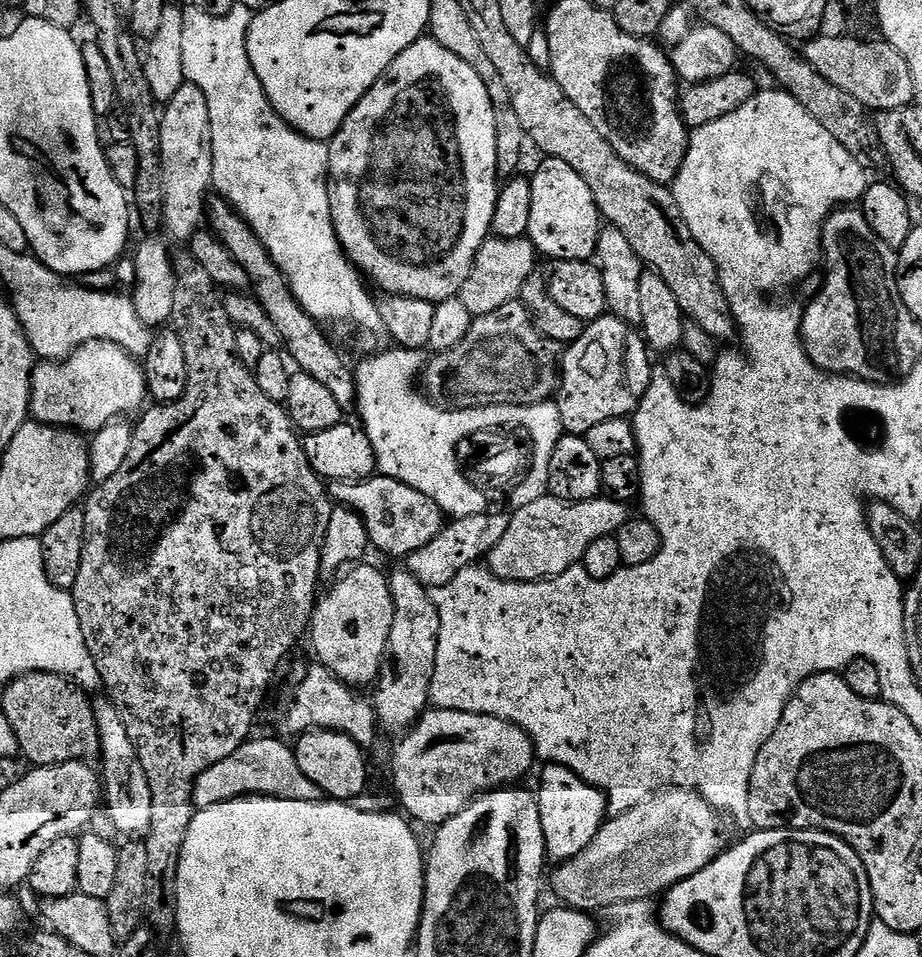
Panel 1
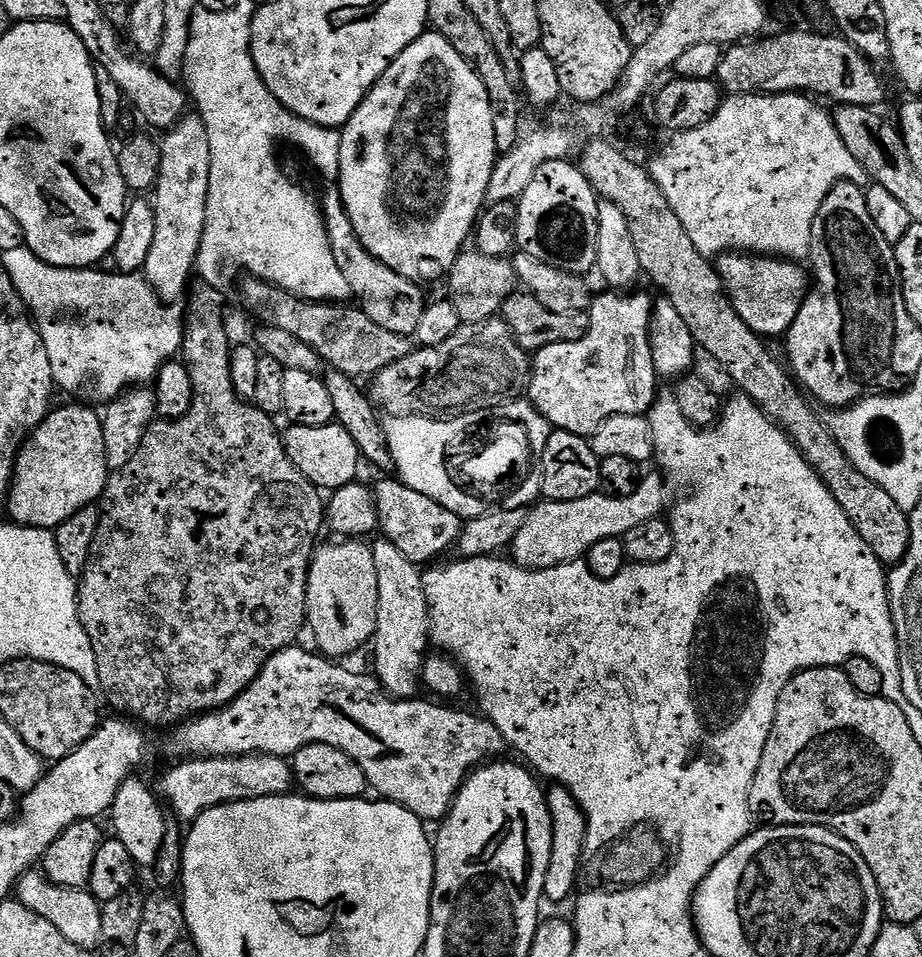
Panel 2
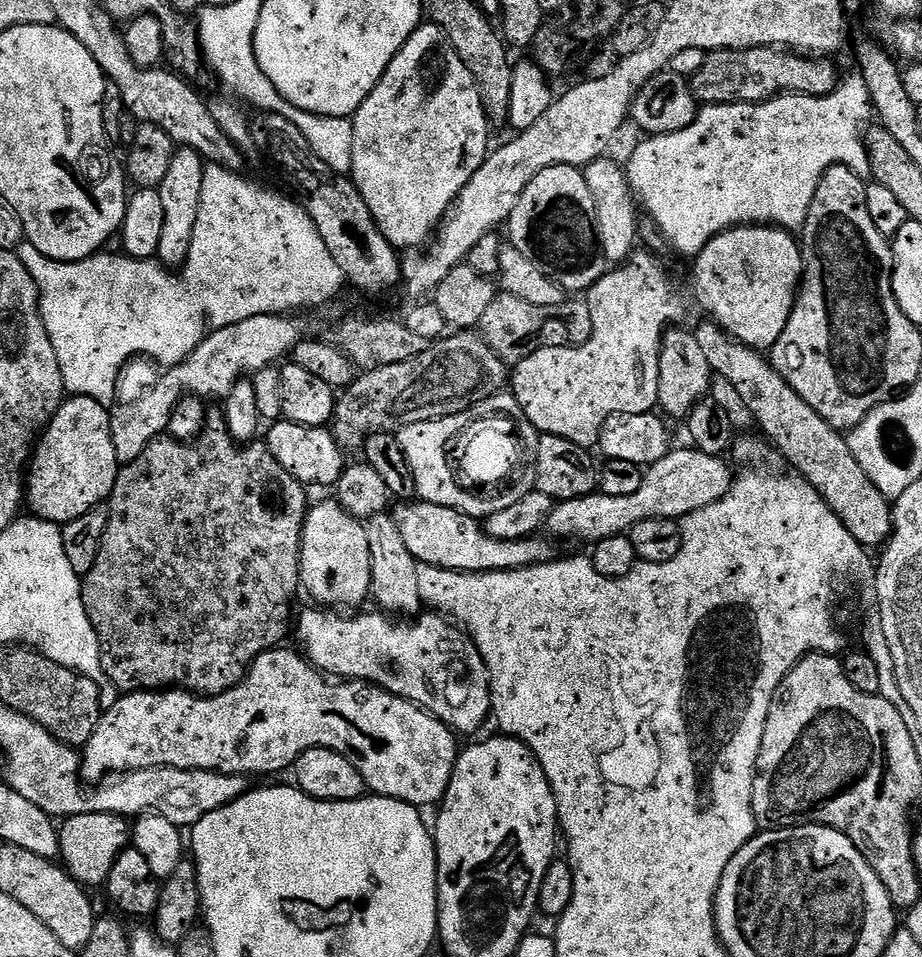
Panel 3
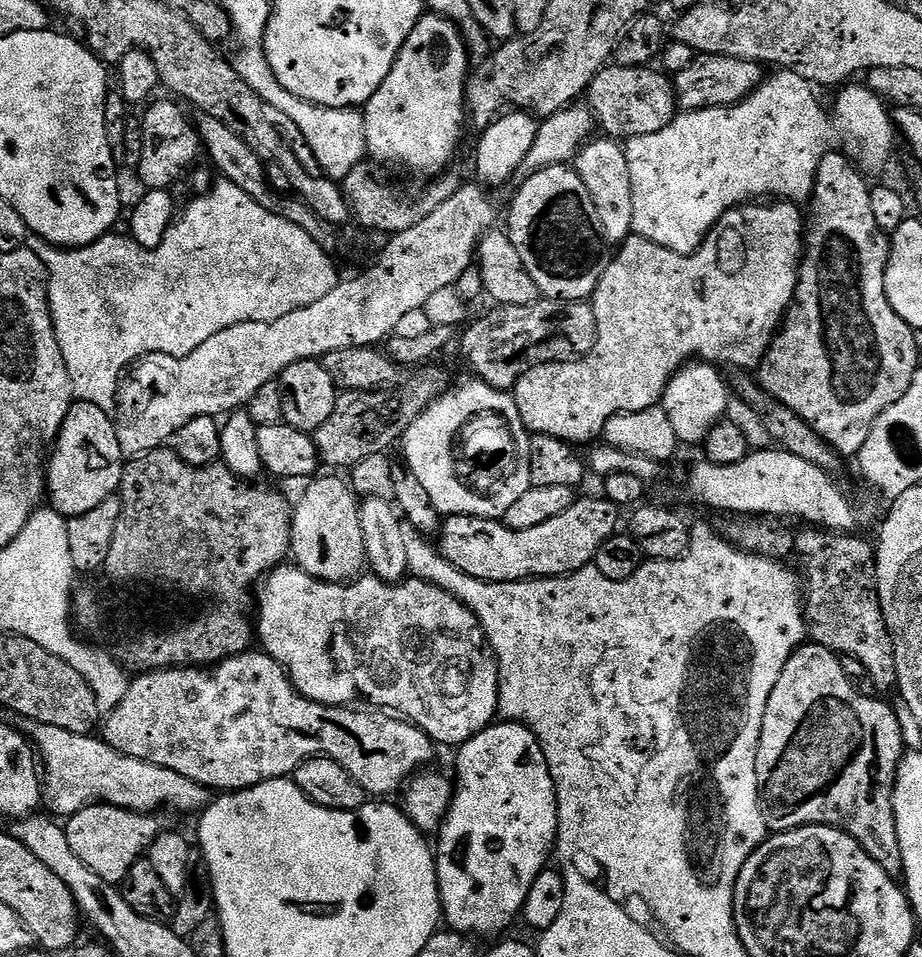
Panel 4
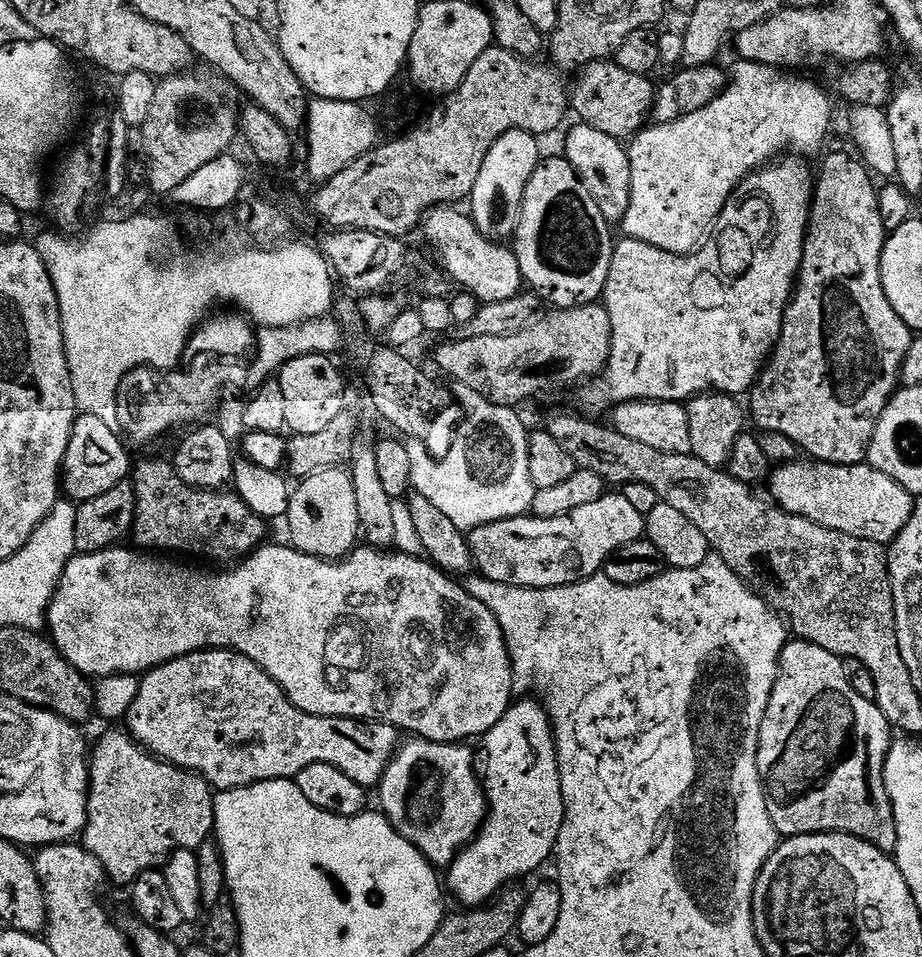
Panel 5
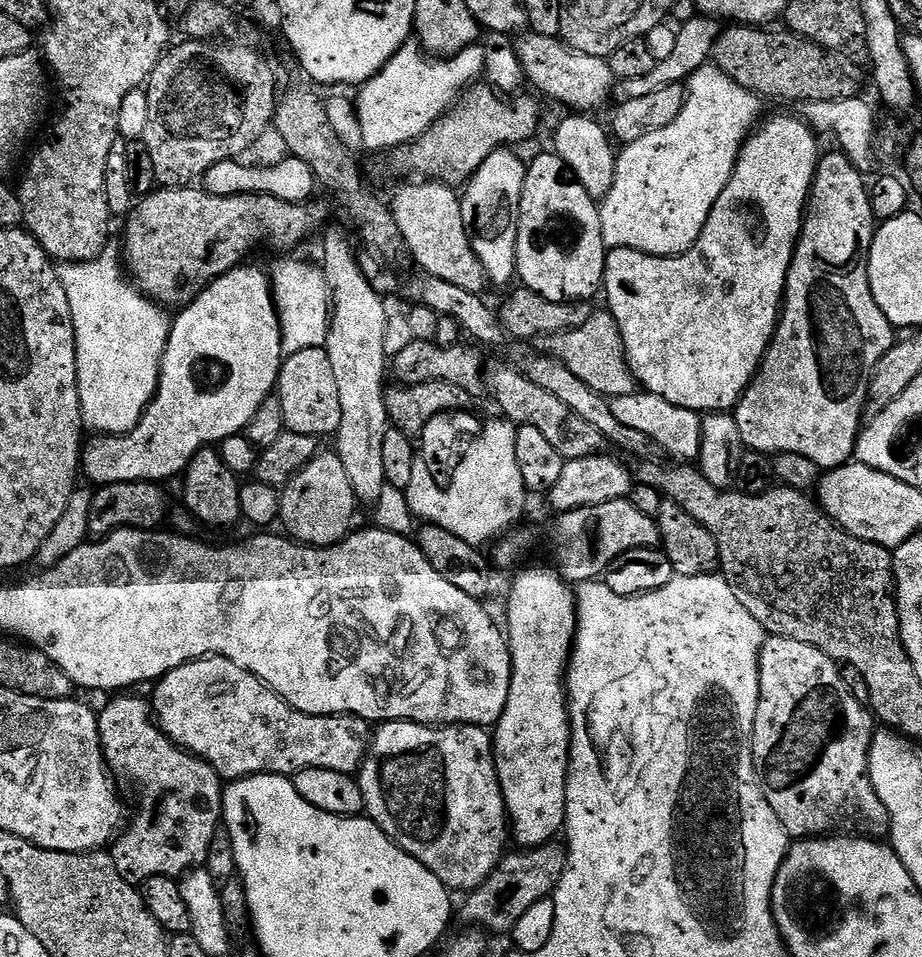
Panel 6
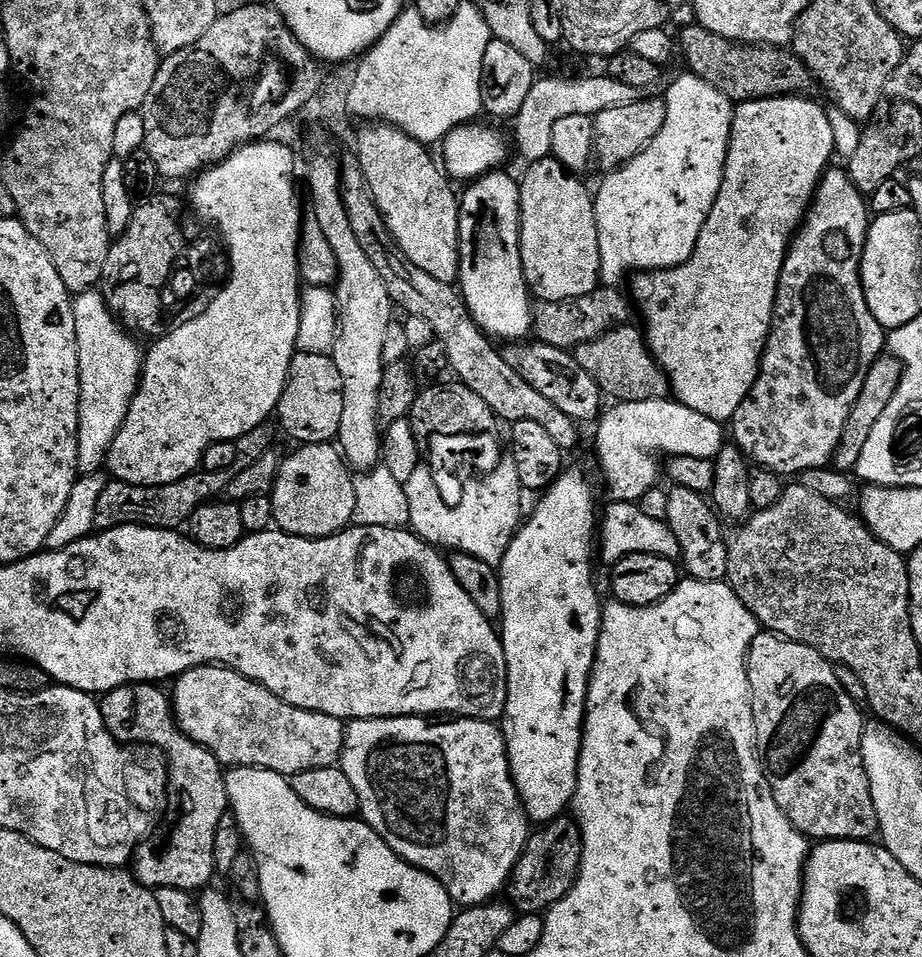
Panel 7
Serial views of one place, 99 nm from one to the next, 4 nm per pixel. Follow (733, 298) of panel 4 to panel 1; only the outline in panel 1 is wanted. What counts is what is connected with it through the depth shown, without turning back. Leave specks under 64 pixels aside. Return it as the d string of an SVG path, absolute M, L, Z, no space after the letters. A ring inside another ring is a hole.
M611 314L591 321L584 333L567 345L558 373L558 395L554 402L560 411L560 423L564 425L565 433L587 434L594 430L594 426L598 426L598 422L606 422L619 416L631 417L650 386L654 365L648 361L648 356L650 357L650 349L643 335L633 325L622 322Z

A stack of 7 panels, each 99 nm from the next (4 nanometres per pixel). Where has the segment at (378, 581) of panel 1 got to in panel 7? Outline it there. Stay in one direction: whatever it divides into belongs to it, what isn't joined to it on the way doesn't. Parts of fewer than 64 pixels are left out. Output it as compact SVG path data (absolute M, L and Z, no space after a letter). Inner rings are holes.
M329 442L305 444L295 450L281 463L280 475L270 493L275 527L311 540L343 532L352 524L356 482L339 447Z

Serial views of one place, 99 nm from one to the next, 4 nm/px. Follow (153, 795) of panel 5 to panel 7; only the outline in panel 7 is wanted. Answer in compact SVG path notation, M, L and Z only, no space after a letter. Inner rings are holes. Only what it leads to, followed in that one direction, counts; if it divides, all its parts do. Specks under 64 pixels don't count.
M149 682L147 684L127 684L126 686L118 686L114 690L103 693L99 697L98 703L102 710L102 718L106 722L106 730L110 730L112 737L120 741L121 745L124 746L147 746L150 748L159 748L161 752L165 753L168 758L168 798L167 803L172 804L172 808L176 812L180 812L180 817L176 820L176 825L169 830L165 836L155 836L155 834L149 835L145 838L140 845L136 848L136 854L130 861L131 871L134 873L136 880L139 884L144 884L147 888L173 888L174 890L186 890L187 892L196 894L201 890L209 887L213 883L212 876L217 875L216 863L214 862L214 833L218 831L218 822L222 822L224 816L229 815L230 805L228 803L228 791L226 790L226 782L224 781L226 775L225 765L220 763L220 759L216 757L209 748L204 748L198 742L194 742L191 738L186 735L185 732L180 728L180 723L176 720L176 714L172 710L172 701L167 691L163 692L163 687L157 686L155 683Z

